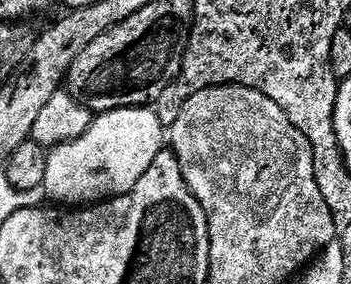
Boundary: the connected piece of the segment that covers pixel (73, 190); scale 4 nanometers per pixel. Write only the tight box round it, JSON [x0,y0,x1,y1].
[41,107,164,207]

